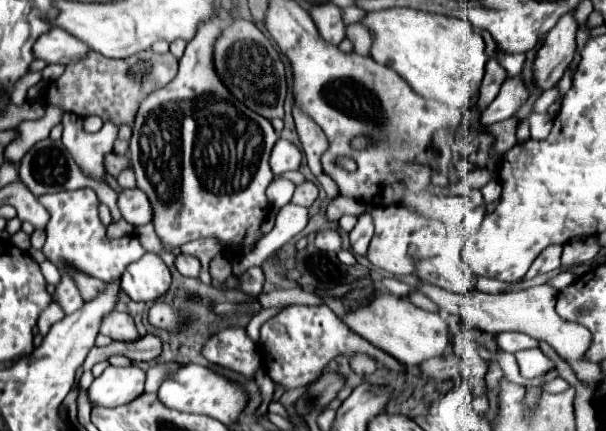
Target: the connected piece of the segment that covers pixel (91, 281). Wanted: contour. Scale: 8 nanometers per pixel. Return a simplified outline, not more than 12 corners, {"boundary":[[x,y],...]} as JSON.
{"boundary":[[74,274],[80,278],[80,290],[84,300],[96,298],[106,290],[106,282],[90,278],[84,274]]}

